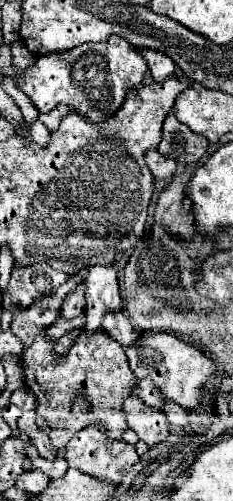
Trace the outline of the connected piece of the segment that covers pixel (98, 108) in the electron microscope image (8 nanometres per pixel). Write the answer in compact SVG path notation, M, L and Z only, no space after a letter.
M110 37L106 43L86 43L62 53L40 55L16 83L28 95L40 113L48 113L60 103L78 111L90 123L102 123L122 107L126 93L138 87L146 75L146 59L122 37Z

